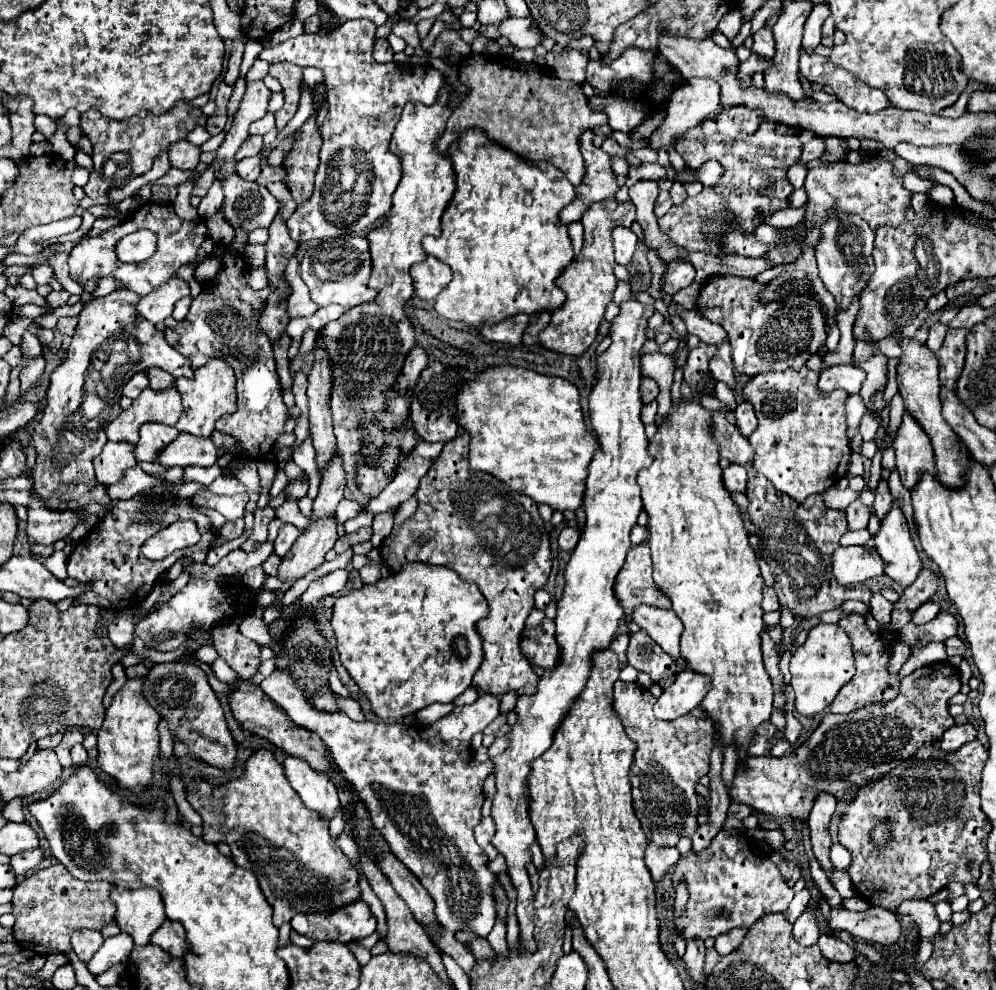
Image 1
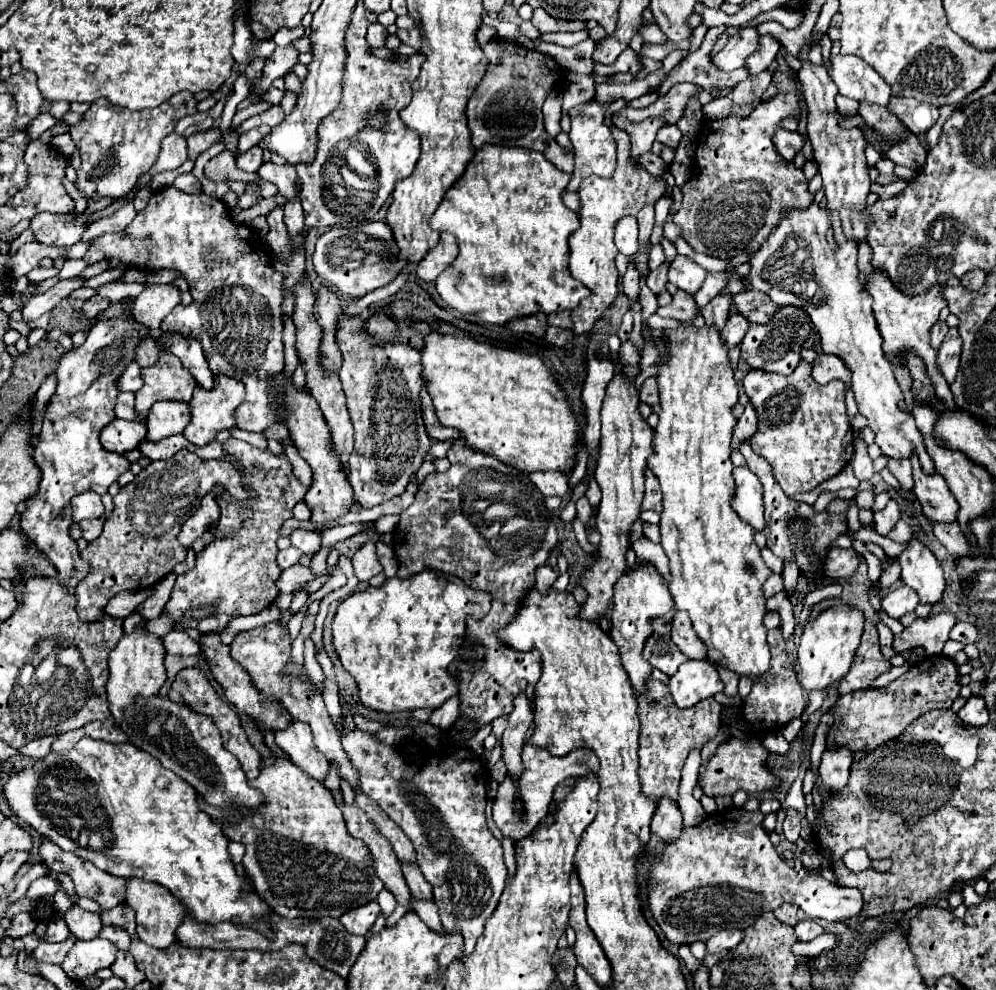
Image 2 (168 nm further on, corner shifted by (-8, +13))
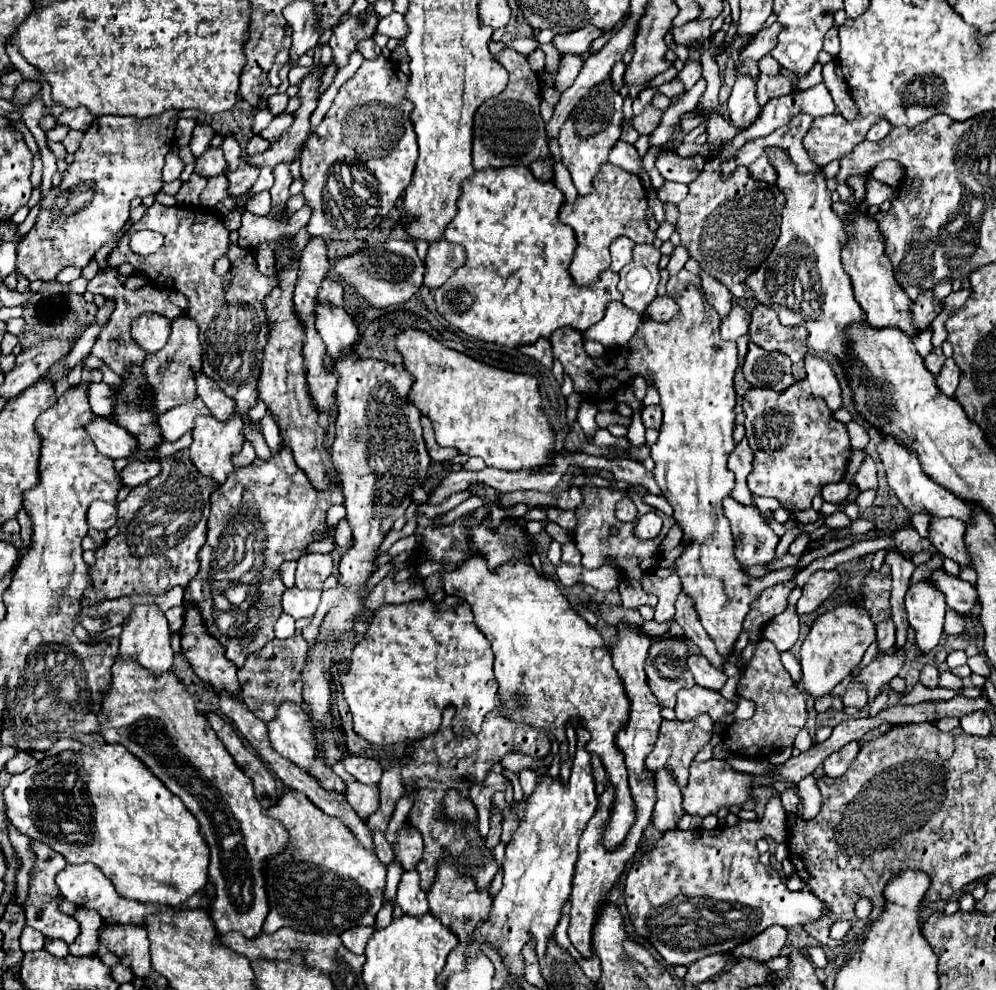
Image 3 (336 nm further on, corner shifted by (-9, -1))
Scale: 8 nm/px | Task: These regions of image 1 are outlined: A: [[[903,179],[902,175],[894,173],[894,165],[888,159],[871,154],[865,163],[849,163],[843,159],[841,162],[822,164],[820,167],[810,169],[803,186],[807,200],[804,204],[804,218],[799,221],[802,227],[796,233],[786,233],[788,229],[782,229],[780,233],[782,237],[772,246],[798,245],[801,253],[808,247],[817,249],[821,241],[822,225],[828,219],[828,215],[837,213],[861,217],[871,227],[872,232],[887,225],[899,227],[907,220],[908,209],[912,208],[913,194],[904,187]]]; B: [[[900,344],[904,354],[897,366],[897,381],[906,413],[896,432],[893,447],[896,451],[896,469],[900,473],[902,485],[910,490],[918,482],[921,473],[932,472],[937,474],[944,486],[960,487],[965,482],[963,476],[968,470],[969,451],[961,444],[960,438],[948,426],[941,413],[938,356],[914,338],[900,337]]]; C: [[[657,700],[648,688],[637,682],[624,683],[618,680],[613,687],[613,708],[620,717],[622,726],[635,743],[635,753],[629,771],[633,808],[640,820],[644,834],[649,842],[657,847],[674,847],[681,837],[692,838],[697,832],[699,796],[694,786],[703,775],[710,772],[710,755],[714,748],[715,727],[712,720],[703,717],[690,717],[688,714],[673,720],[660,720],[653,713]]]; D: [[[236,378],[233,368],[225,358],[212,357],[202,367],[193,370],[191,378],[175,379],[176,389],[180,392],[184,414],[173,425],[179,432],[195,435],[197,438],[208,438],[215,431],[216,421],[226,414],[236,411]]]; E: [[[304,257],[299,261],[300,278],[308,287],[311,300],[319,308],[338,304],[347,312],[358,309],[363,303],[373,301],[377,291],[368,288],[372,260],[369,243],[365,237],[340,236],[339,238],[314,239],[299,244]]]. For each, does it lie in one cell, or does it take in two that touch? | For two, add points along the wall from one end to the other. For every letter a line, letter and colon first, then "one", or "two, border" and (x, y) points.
A: one
B: two, border (906, 413), (919, 424), (928, 436), (937, 473)
C: one
D: one
E: one

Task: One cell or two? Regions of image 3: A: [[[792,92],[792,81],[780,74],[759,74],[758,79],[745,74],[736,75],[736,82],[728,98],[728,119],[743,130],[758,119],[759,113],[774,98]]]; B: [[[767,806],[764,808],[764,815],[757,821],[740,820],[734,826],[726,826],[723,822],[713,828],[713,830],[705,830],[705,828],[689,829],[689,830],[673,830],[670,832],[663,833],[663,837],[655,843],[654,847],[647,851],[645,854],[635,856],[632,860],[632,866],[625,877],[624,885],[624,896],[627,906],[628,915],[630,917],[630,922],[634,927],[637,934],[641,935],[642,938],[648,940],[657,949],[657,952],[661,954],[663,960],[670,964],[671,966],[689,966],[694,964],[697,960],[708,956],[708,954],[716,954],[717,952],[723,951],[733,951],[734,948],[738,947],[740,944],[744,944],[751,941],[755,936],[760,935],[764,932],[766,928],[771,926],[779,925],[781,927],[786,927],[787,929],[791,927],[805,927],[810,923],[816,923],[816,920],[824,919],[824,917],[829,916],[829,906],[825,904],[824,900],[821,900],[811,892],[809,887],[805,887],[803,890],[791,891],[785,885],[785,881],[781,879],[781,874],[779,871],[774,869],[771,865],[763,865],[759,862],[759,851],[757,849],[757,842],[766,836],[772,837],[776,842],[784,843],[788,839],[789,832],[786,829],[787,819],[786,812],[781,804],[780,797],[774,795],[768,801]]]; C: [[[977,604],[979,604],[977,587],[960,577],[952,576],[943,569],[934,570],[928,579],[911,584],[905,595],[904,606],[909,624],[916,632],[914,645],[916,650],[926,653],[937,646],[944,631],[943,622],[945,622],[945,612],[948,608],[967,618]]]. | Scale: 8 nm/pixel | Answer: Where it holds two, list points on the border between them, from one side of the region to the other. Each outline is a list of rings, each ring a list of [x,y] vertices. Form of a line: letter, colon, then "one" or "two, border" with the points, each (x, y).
A: two, border (756, 79), (755, 99), (761, 109)
B: one
C: two, border (928, 579), (944, 595), (945, 603), (948, 607)

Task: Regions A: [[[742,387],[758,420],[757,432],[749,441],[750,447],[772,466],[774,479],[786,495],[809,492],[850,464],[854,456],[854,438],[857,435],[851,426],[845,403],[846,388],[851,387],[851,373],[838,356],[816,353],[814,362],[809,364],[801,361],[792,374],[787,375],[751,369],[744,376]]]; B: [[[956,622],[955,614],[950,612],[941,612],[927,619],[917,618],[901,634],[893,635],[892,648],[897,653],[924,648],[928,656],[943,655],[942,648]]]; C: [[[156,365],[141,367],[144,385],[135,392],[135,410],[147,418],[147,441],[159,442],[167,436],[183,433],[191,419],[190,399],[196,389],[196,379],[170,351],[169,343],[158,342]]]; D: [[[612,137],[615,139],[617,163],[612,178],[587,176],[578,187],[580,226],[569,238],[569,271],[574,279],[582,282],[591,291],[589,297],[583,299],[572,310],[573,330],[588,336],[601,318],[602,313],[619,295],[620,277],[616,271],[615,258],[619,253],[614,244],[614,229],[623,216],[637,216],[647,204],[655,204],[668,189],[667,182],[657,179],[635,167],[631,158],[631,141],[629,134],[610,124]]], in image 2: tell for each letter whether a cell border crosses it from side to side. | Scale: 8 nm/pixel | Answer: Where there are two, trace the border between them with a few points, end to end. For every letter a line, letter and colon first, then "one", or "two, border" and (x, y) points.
A: two, border (811, 363), (810, 376), (818, 383), (824, 384), (832, 379), (838, 379), (846, 387)
B: one
C: two, border (188, 403), (177, 400), (157, 401), (148, 410), (146, 417)
D: one

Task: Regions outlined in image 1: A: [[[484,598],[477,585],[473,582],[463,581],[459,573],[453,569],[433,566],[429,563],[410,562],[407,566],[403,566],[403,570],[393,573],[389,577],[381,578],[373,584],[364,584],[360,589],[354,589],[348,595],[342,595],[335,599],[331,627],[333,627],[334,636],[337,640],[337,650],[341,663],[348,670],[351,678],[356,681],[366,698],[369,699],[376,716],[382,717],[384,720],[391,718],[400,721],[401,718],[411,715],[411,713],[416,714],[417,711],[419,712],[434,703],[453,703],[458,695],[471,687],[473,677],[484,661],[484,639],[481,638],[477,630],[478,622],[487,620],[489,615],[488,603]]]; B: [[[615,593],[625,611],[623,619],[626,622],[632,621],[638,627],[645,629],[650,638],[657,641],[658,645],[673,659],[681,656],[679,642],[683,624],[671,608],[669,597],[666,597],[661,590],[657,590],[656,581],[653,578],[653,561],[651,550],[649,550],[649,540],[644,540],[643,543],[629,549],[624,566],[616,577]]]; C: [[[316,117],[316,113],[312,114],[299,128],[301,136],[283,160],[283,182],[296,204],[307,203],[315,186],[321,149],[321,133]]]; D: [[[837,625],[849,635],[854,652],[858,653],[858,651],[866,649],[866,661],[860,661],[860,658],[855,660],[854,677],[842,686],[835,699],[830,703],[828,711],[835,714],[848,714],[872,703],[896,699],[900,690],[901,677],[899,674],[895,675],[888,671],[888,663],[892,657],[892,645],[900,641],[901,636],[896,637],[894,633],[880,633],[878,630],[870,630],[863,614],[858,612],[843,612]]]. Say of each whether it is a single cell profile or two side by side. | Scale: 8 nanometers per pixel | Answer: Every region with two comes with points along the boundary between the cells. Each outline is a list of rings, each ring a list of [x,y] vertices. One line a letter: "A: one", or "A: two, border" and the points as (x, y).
A: one
B: two, border (671, 608), (662, 608), (642, 603), (630, 613), (631, 620)
C: one
D: one

